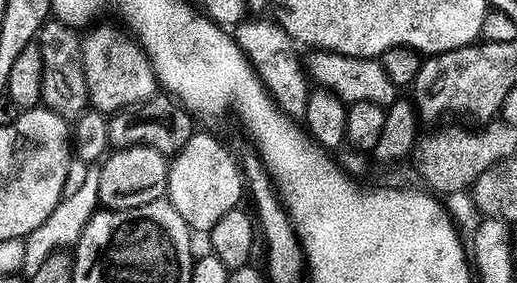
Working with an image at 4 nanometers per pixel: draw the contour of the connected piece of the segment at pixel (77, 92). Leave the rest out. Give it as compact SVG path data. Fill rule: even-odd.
M57 20L47 21L42 27L40 35L40 49L42 51L42 85L40 87L40 102L45 109L51 110L56 116L63 118L67 124L77 123L91 109L90 93L88 92L88 80L86 69L82 63L82 51L84 49L83 39L77 38L71 27Z

